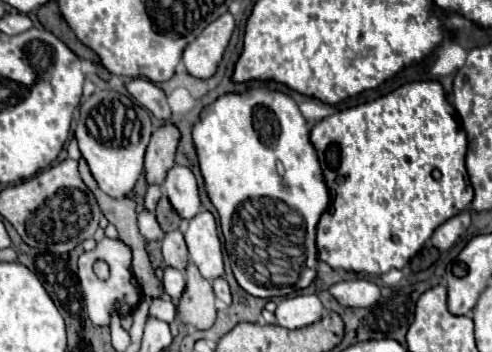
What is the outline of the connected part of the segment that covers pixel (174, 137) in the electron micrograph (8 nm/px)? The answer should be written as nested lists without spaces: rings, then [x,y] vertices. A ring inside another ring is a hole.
[[[167,122],[161,128],[157,128],[151,136],[151,142],[147,146],[145,154],[145,180],[147,184],[163,184],[163,178],[167,176],[167,170],[175,166],[175,150],[179,142],[179,130]]]

